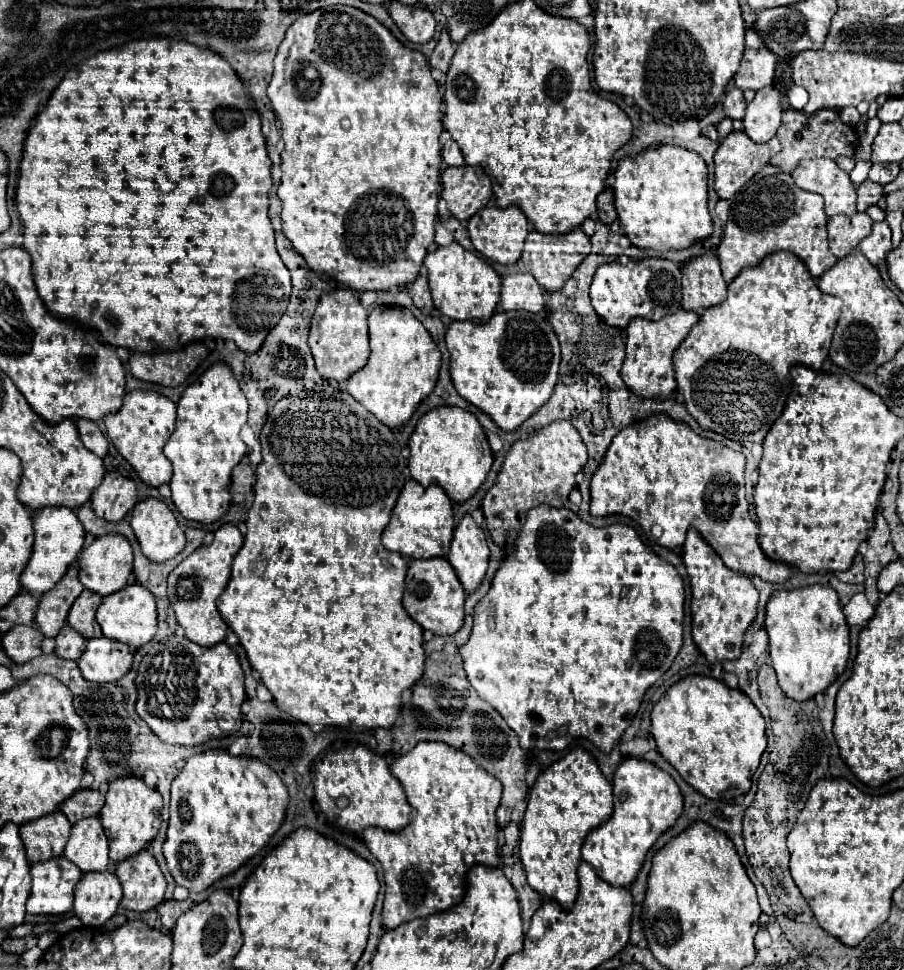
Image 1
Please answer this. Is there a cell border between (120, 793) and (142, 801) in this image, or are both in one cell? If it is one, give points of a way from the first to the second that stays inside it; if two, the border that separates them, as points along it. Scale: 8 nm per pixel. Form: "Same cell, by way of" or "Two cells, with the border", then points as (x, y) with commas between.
Same cell, by way of (128, 807)

